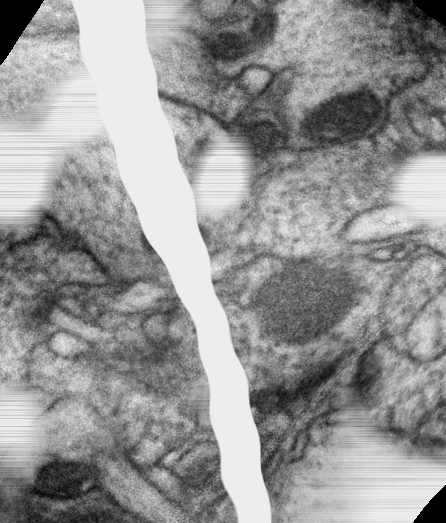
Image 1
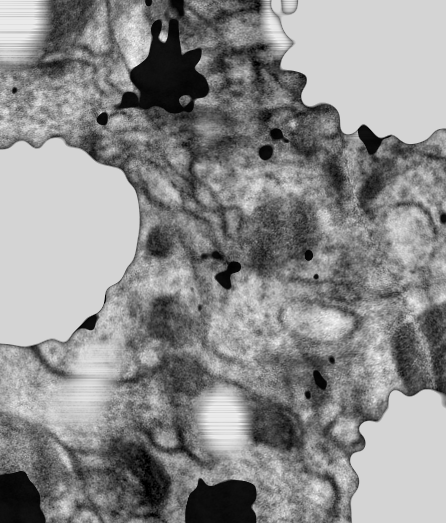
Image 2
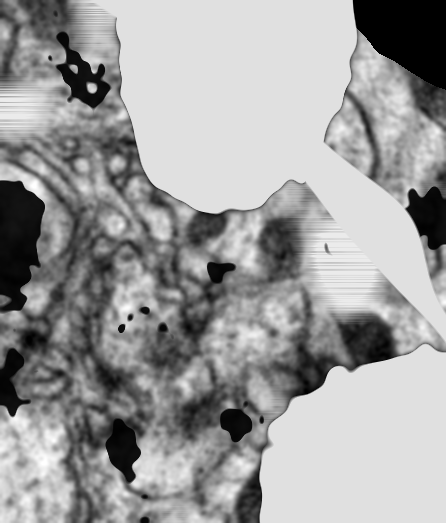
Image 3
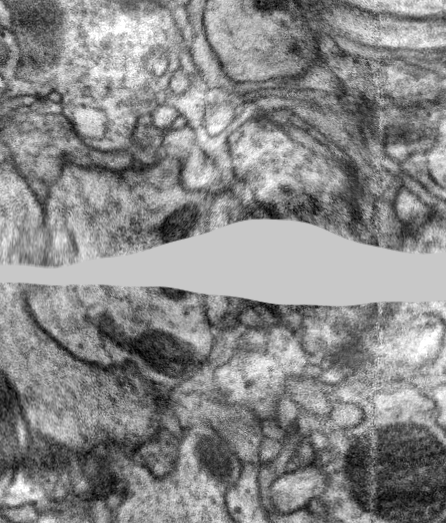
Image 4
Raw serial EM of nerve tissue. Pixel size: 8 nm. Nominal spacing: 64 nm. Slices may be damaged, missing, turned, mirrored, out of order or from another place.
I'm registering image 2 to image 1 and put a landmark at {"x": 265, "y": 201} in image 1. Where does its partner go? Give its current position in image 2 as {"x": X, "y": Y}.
{"x": 210, "y": 315}

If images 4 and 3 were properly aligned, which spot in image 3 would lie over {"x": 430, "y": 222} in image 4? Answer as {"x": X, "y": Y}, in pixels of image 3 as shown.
{"x": 100, "y": 449}

